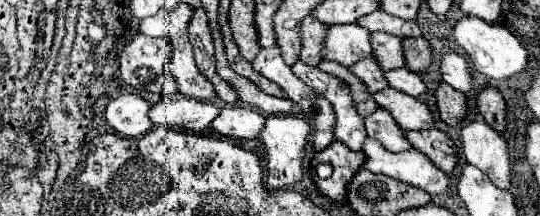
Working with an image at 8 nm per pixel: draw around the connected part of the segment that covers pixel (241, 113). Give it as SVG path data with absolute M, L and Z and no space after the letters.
M222 107L220 115L212 121L212 129L226 137L254 139L264 127L264 117L244 107Z

